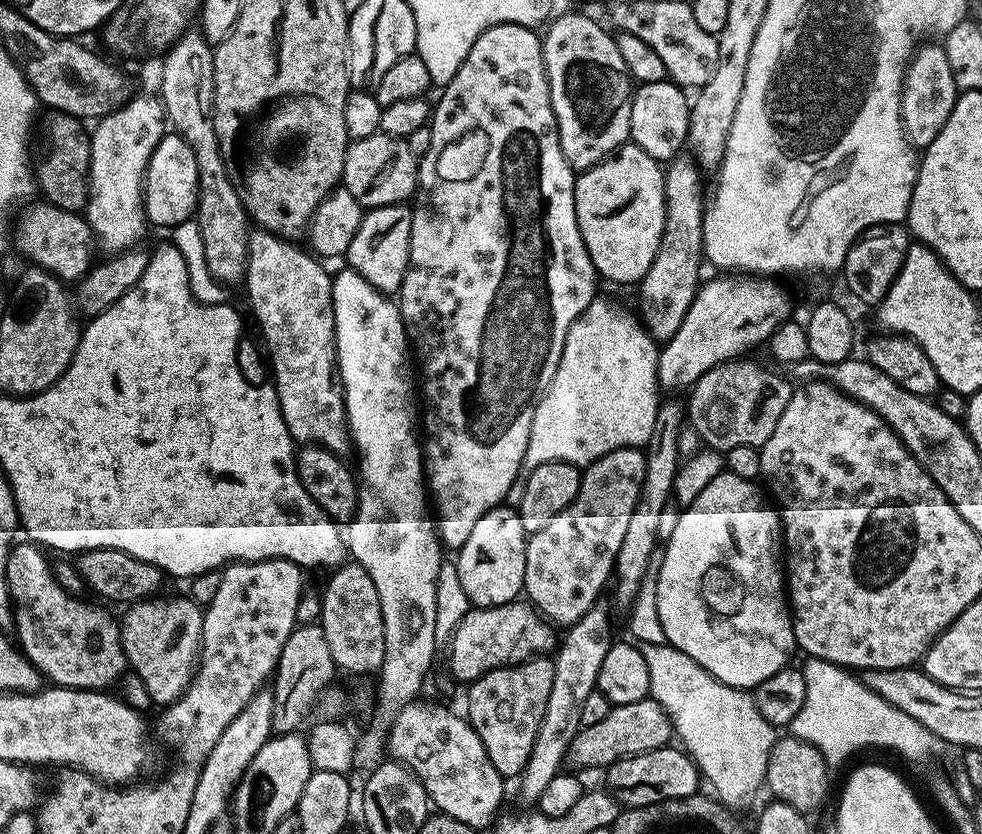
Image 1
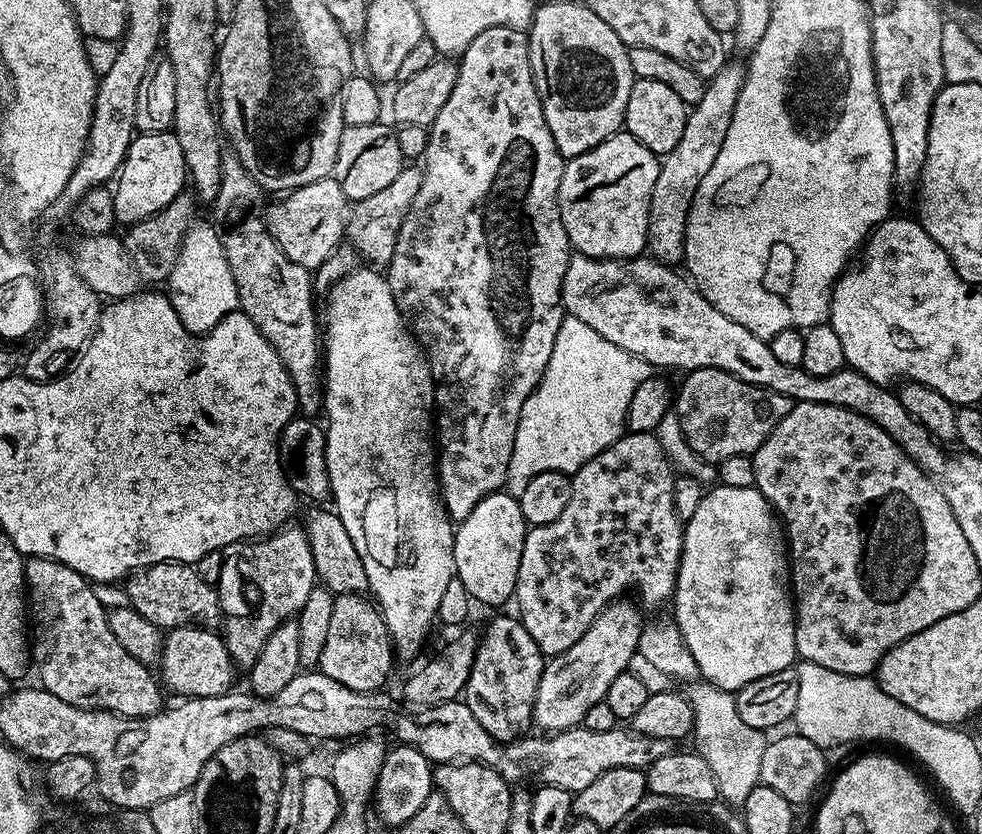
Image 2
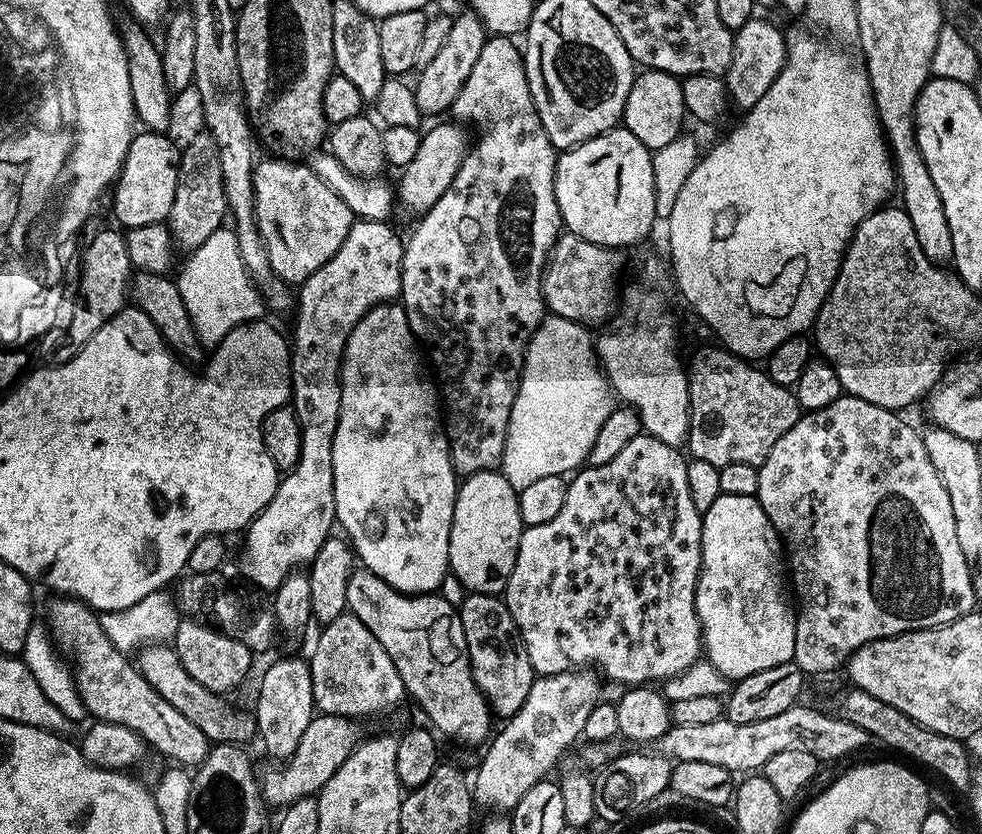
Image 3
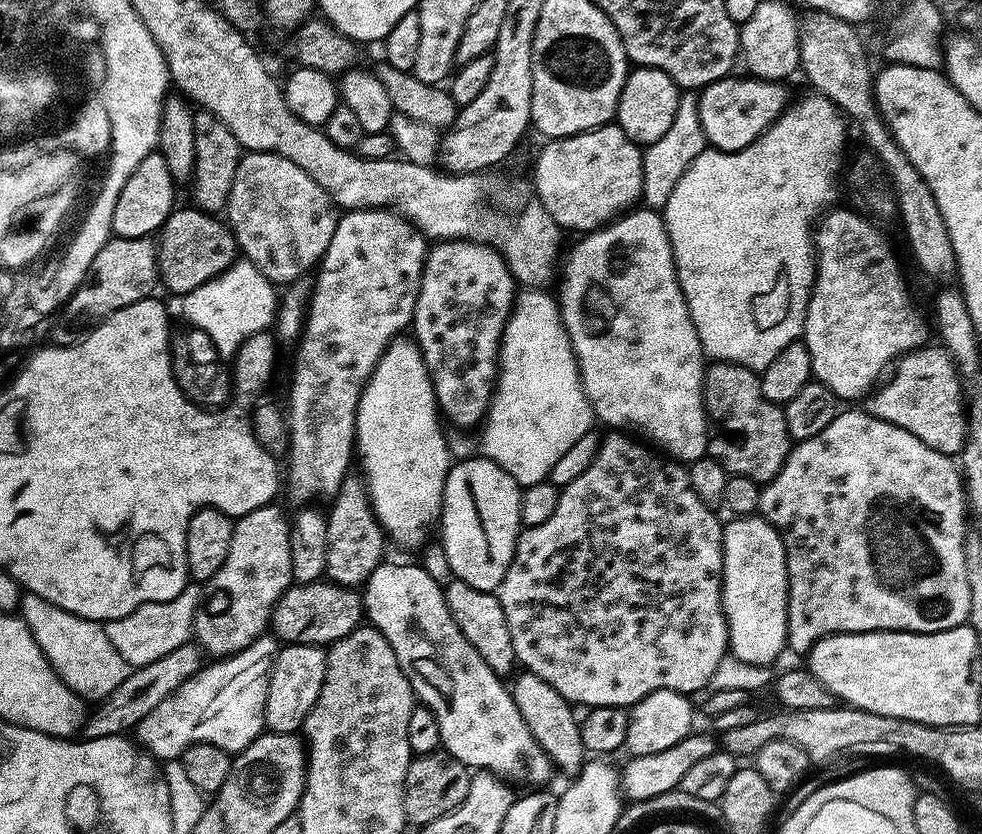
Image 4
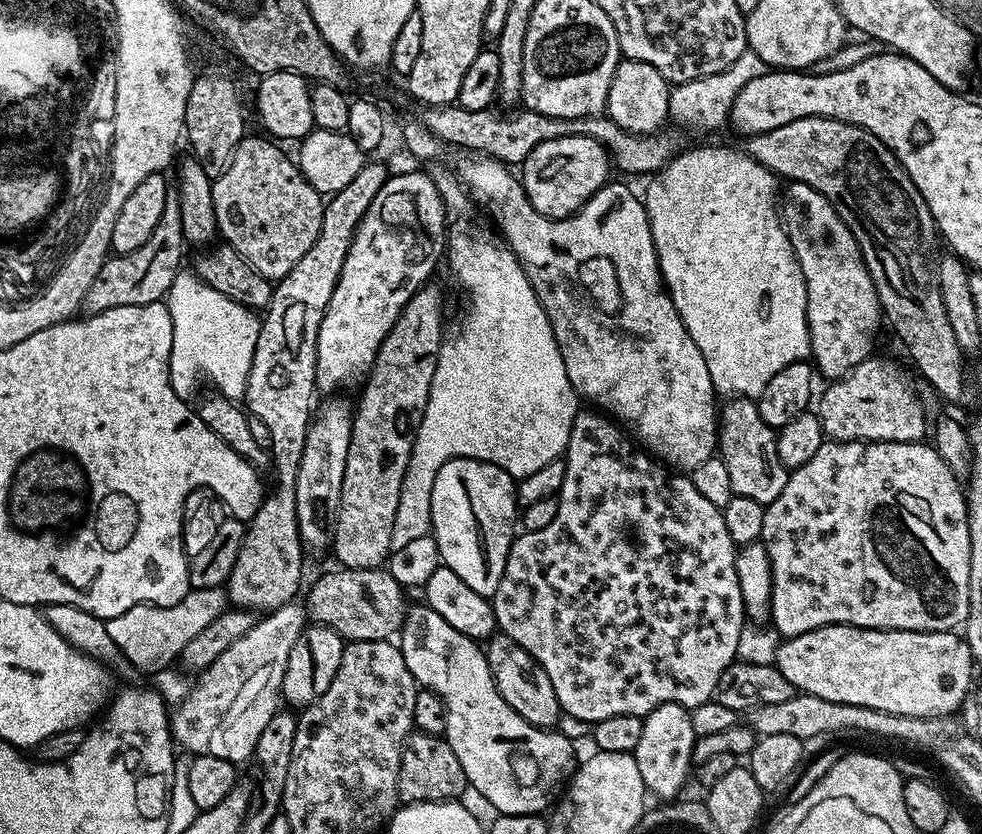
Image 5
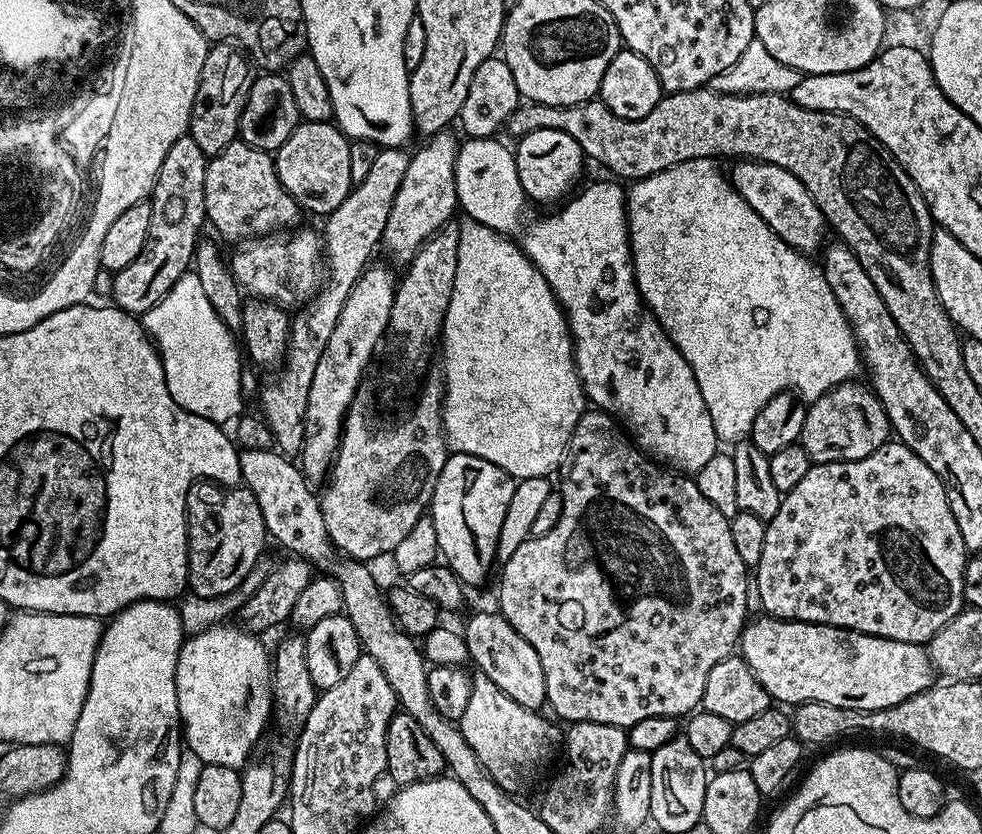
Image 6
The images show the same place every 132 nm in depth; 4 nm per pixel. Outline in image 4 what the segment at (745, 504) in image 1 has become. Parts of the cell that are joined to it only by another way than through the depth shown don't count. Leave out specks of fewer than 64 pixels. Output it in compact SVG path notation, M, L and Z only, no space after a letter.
M759 514L737 516L723 525L722 606L728 623L728 647L732 655L756 665L775 665L788 643L788 567L780 532Z

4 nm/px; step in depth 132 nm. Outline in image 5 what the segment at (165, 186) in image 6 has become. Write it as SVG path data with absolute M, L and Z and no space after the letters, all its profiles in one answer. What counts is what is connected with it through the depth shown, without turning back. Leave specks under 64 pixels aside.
M175 195L166 198L166 210L162 210L162 218L158 226L154 226L154 234L138 250L113 255L105 260L102 270L98 270L98 278L90 282L90 290L86 290L86 298L82 305L88 314L105 312L114 306L142 306L163 301L168 295L174 278L182 270L180 264L184 260L184 235L182 234L182 218L178 210Z

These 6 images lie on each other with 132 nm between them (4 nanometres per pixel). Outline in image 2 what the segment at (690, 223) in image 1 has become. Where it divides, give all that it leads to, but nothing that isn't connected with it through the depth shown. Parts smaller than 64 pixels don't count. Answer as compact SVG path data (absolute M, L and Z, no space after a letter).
M725 63L724 68L718 70L718 74L705 83L702 98L689 111L686 118L686 130L682 130L682 138L678 138L678 146L674 146L674 150L670 150L660 160L658 182L652 195L654 215L650 233L650 252L655 259L661 260L663 264L676 266L679 265L679 260L681 263L685 259L685 241L688 238L692 211L700 195L702 182L706 178L706 174L710 174L710 166L714 166L714 158L718 158L718 150L722 150L722 142L726 142L726 130L730 130L730 118L734 118L734 108L745 79L746 68L744 64Z

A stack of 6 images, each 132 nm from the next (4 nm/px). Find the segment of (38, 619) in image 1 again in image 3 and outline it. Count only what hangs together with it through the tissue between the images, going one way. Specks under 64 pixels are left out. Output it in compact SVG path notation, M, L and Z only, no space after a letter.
M71 598L53 600L56 601L48 608L46 627L55 647L67 657L74 669L76 688L87 715L97 721L105 720L134 730L147 745L152 747L153 744L162 755L169 756L170 761L185 769L199 768L210 751L206 734L156 693L150 682L140 675L137 665L115 648L102 630L100 617L93 609Z

